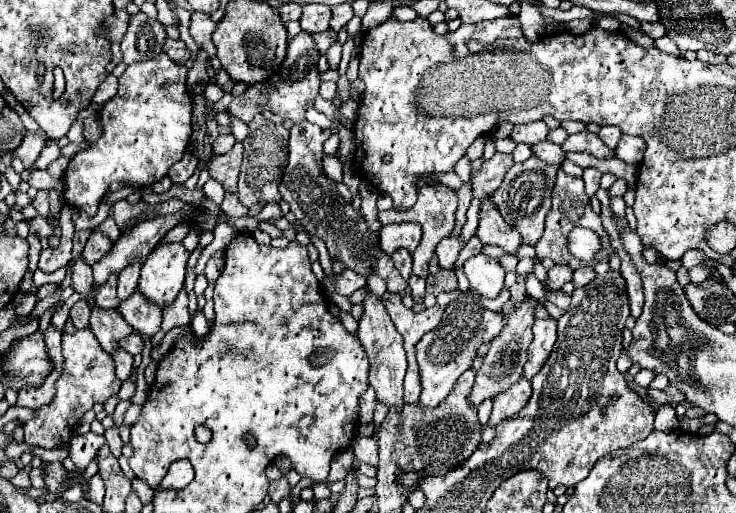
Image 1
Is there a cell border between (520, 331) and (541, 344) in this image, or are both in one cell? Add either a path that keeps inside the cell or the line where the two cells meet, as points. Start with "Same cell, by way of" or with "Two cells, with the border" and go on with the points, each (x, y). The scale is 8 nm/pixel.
Two cells, with the border (523, 376), (523, 362), (527, 361), (527, 350), (532, 339), (534, 339), (532, 325), (535, 318)

